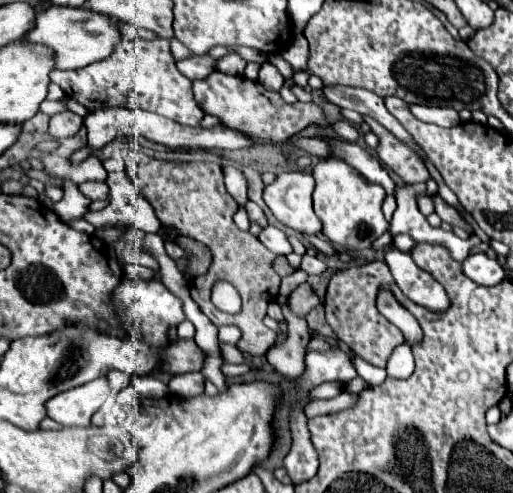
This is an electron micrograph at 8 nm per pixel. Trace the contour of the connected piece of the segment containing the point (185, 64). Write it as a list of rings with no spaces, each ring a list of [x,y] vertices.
[[[190,56],[190,58],[180,60],[176,66],[190,80],[204,80],[206,76],[214,72],[216,60],[210,56]]]

